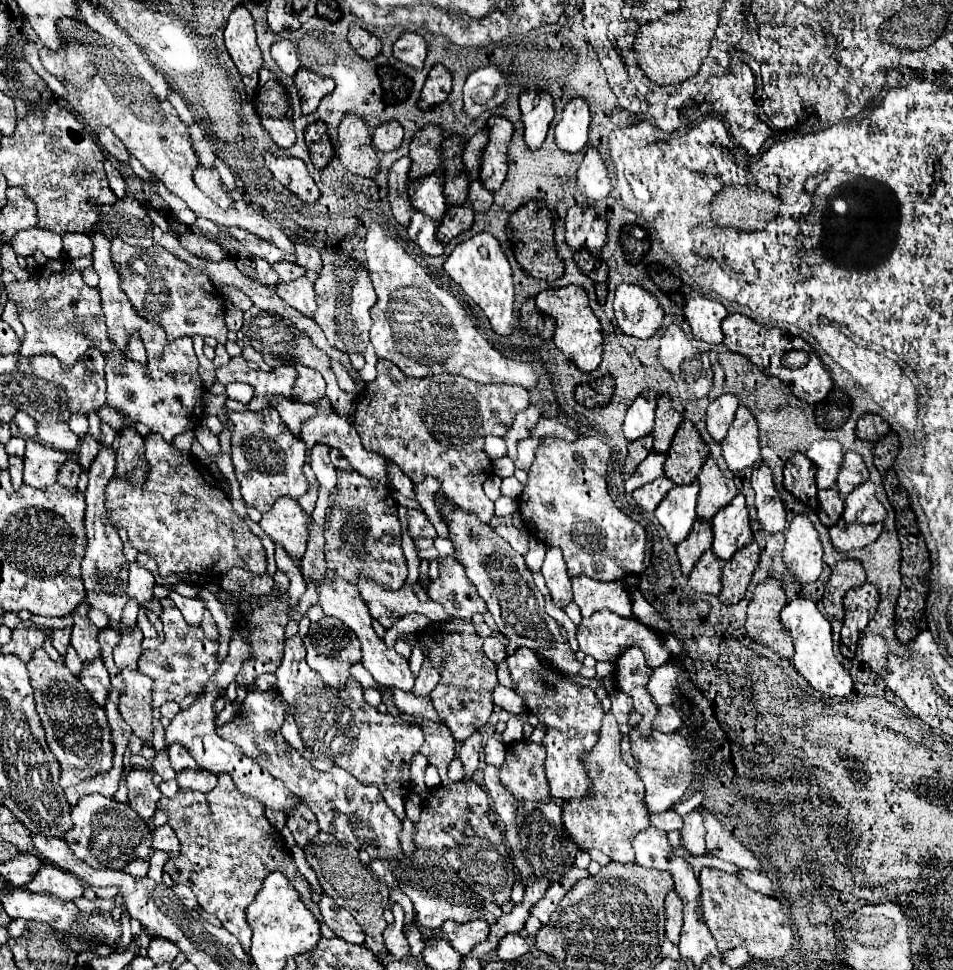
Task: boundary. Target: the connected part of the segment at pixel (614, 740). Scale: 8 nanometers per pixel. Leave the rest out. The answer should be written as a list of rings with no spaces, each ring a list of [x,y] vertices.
[[[606,712],[602,720],[602,736],[598,744],[590,750],[584,758],[588,776],[592,780],[592,792],[586,800],[568,800],[562,804],[562,820],[566,830],[570,832],[572,840],[582,848],[598,848],[600,852],[608,854],[614,862],[632,862],[634,860],[634,846],[632,838],[650,828],[650,812],[642,804],[642,780],[638,774],[624,764],[620,754],[622,734],[618,732],[618,724],[610,712]]]

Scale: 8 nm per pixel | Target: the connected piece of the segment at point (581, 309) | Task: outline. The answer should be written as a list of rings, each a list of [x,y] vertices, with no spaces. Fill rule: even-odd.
[[[574,284],[564,288],[554,288],[554,290],[542,290],[536,296],[536,306],[540,308],[540,312],[556,320],[554,344],[566,354],[566,358],[570,358],[584,372],[596,370],[602,360],[602,330],[600,330],[602,326],[600,320],[594,316],[594,312],[590,310],[588,292]]]

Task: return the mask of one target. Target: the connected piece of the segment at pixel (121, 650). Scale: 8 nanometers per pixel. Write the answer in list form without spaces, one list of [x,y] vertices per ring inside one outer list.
[[[134,628],[130,636],[122,636],[122,642],[114,648],[114,662],[120,670],[134,668],[138,670],[138,660],[142,656],[142,632],[140,628]]]

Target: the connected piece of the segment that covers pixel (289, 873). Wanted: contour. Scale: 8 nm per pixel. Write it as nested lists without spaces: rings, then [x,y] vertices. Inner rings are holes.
[[[220,774],[218,776],[218,786],[214,790],[210,790],[208,794],[202,792],[186,792],[186,790],[178,790],[176,798],[160,798],[158,800],[158,810],[168,814],[168,824],[172,826],[172,830],[176,832],[180,844],[182,844],[182,854],[176,860],[166,862],[164,870],[180,884],[188,886],[196,898],[198,904],[212,916],[216,916],[222,926],[238,938],[238,942],[242,944],[242,948],[246,948],[246,952],[250,950],[250,926],[246,924],[246,908],[254,902],[254,896],[258,892],[258,888],[262,888],[262,880],[270,874],[270,872],[282,872],[296,891],[302,896],[302,900],[306,902],[306,906],[312,910],[312,914],[320,920],[322,926],[322,936],[334,936],[334,932],[322,922],[320,910],[318,906],[312,902],[310,898],[310,888],[308,881],[296,868],[296,862],[290,856],[290,850],[284,846],[284,842],[276,842],[276,830],[274,826],[270,826],[270,822],[264,816],[264,806],[258,804],[252,798],[242,796],[236,786],[232,784],[230,776]]]

